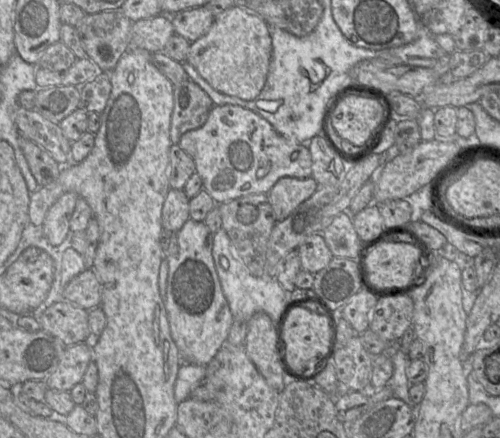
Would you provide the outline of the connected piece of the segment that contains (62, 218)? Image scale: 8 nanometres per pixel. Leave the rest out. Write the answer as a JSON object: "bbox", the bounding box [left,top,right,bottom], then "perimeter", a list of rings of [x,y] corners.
{"bbox":[41,192,79,246],"perimeter":[[[66,192],[47,211],[41,225],[52,246],[60,245],[70,233],[69,221],[79,198],[75,192]]]}

